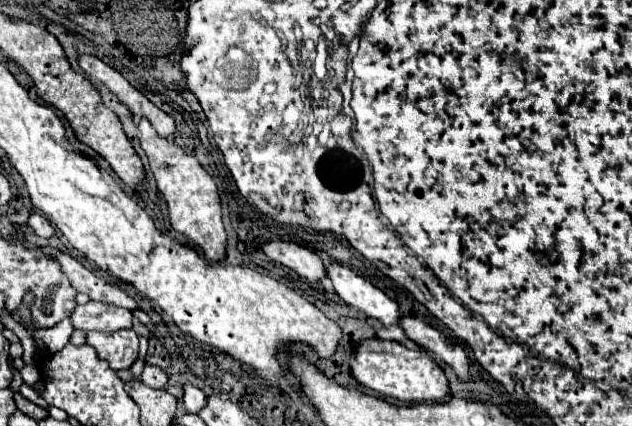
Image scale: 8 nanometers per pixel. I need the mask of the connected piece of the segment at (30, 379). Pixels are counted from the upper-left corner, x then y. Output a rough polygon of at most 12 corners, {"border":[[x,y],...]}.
{"border":[[36,364],[26,365],[19,370],[23,384],[33,386],[41,380]]}

